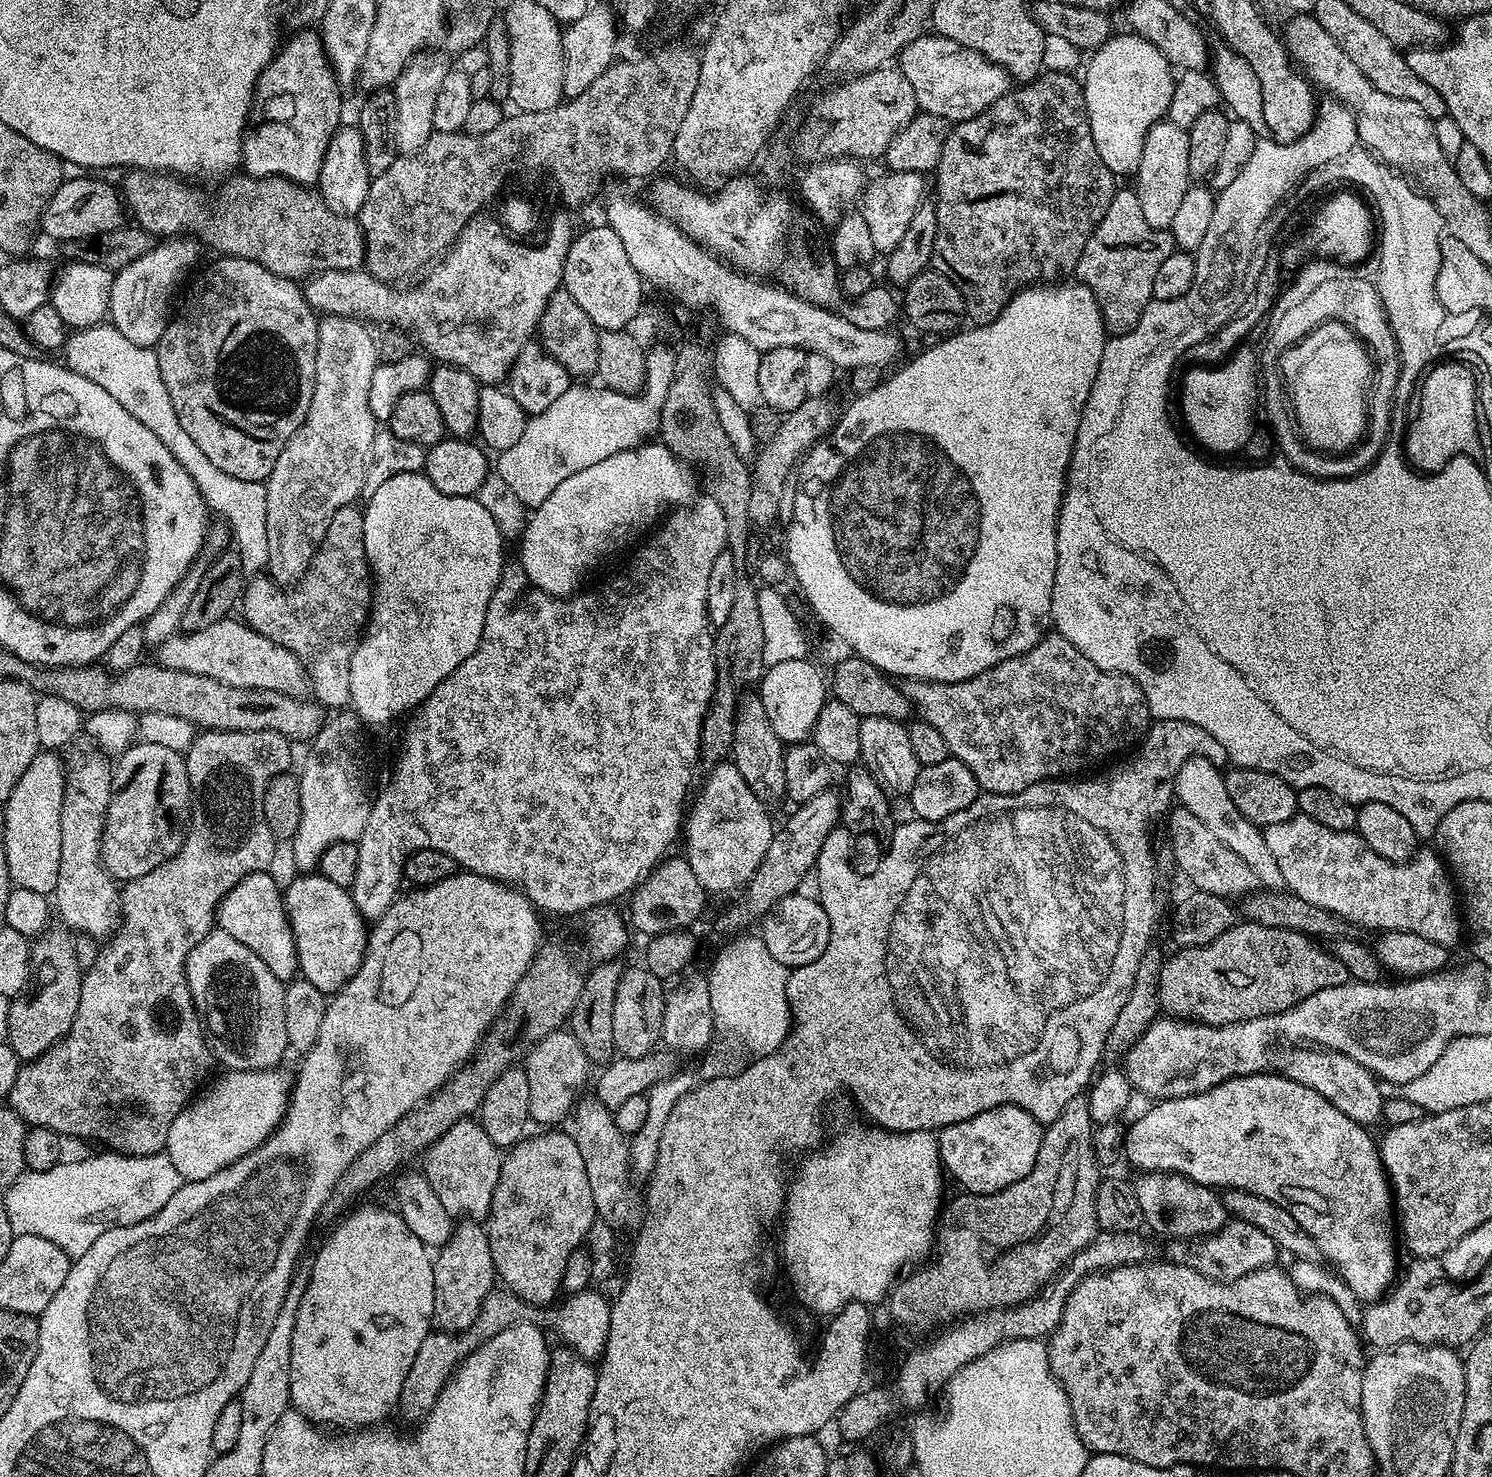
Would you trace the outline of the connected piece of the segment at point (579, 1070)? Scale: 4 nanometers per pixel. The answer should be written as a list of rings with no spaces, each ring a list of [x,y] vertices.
[[[561,1030],[546,1034],[537,1044],[532,1045],[528,1055],[522,1061],[522,1067],[526,1074],[526,1082],[530,1082],[530,1117],[536,1120],[540,1126],[560,1126],[563,1120],[567,1121],[572,1115],[572,1110],[576,1106],[578,1095],[581,1093],[580,1087],[584,1084],[584,1079],[588,1076],[590,1061],[578,1038],[572,1036],[571,1031]]]

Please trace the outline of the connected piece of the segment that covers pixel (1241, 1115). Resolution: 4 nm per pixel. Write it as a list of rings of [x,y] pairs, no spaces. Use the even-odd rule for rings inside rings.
[[[1261,1070],[1250,1074],[1249,1076],[1231,1076],[1226,1082],[1222,1082],[1218,1086],[1214,1086],[1210,1090],[1205,1092],[1199,1092],[1193,1096],[1183,1096],[1182,1098],[1174,1098],[1173,1100],[1161,1100],[1159,1102],[1153,1103],[1151,1105],[1153,1108],[1148,1108],[1136,1121],[1131,1125],[1127,1125],[1124,1134],[1124,1146],[1122,1149],[1123,1155],[1128,1156],[1128,1160],[1136,1168],[1146,1168],[1145,1171],[1148,1172],[1177,1172],[1179,1176],[1185,1176],[1190,1178],[1194,1182],[1199,1184],[1204,1184],[1208,1188],[1214,1188],[1217,1190],[1239,1190],[1241,1192],[1249,1192],[1255,1196],[1261,1196],[1262,1198],[1270,1198],[1270,1202],[1274,1202],[1278,1206],[1282,1206],[1291,1216],[1294,1218],[1294,1222],[1298,1222],[1298,1226],[1302,1226],[1302,1230],[1306,1230],[1306,1234],[1310,1237],[1313,1242],[1318,1246],[1320,1251],[1320,1256],[1323,1257],[1325,1261],[1334,1269],[1335,1275],[1340,1276],[1346,1282],[1346,1286],[1350,1286],[1350,1290],[1354,1290],[1354,1294],[1362,1302],[1375,1302],[1385,1295],[1393,1287],[1392,1279],[1396,1276],[1396,1244],[1398,1248],[1398,1236],[1394,1231],[1394,1193],[1392,1191],[1392,1185],[1389,1181],[1388,1174],[1384,1170],[1384,1162],[1380,1158],[1380,1150],[1377,1141],[1374,1139],[1372,1141],[1372,1136],[1367,1127],[1358,1122],[1354,1122],[1354,1118],[1346,1118],[1346,1114],[1342,1114],[1342,1110],[1338,1110],[1338,1106],[1334,1106],[1330,1102],[1326,1102],[1326,1098],[1322,1098],[1322,1094],[1318,1094],[1318,1090],[1310,1090],[1310,1086],[1302,1086],[1302,1082],[1294,1082],[1290,1078],[1286,1078],[1283,1074],[1276,1074],[1276,1076],[1271,1076],[1268,1070]]]

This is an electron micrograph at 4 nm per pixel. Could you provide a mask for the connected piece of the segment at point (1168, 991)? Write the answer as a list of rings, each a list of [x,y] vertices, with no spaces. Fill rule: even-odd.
[[[1237,922],[1233,924],[1230,930],[1226,930],[1226,934],[1214,938],[1214,942],[1210,942],[1206,946],[1180,948],[1176,950],[1173,956],[1171,953],[1165,959],[1162,966],[1162,974],[1160,975],[1161,1009],[1172,1018],[1215,1025],[1237,1024],[1238,1022],[1246,1022],[1247,1020],[1257,1020],[1263,1016],[1280,1016],[1281,1014],[1291,1013],[1297,1004],[1302,1003],[1306,998],[1310,998],[1310,994],[1318,994],[1318,990],[1330,990],[1330,986],[1342,986],[1349,983],[1350,977],[1346,966],[1342,966],[1342,962],[1338,962],[1338,958],[1334,958],[1327,947],[1319,948],[1316,944],[1319,943],[1313,942],[1309,937],[1303,936],[1301,932],[1295,932],[1294,930],[1282,930],[1274,926],[1258,926],[1257,924],[1247,922]]]

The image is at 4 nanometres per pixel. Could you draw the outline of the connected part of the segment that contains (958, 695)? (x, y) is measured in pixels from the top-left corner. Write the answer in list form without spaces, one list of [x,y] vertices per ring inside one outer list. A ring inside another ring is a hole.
[[[1045,634],[1024,655],[1006,658],[1004,662],[998,662],[990,670],[986,670],[982,674],[974,674],[974,678],[966,678],[962,682],[934,682],[933,680],[911,680],[908,678],[903,681],[902,691],[904,697],[908,699],[909,705],[914,709],[915,715],[919,719],[930,722],[930,726],[935,726],[941,732],[942,738],[946,738],[949,753],[966,765],[970,774],[974,774],[976,783],[985,793],[993,796],[1009,796],[1015,792],[1026,790],[1043,780],[1072,778],[1077,774],[1087,773],[1092,770],[1087,770],[1087,768],[1102,763],[1107,756],[1112,756],[1115,752],[1124,752],[1128,747],[1131,749],[1133,746],[1139,745],[1154,723],[1152,711],[1148,709],[1148,703],[1138,686],[1138,682],[1134,682],[1129,676],[1124,676],[1120,672],[1107,672],[1094,666],[1094,662],[1090,662],[1090,658],[1086,658],[1086,654],[1082,654],[1082,650],[1078,650],[1073,644],[1066,642],[1066,638],[1062,638],[1058,634]]]

